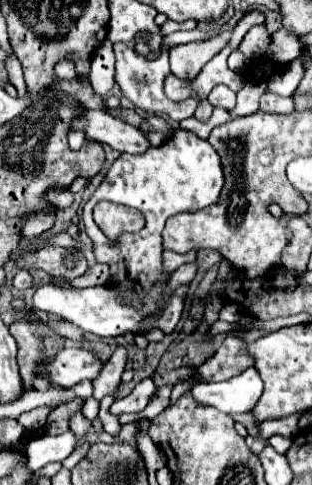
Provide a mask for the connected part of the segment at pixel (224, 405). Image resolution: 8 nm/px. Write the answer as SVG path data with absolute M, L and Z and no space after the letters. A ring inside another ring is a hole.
M254 367L220 382L194 384L190 393L200 405L210 405L222 413L248 413L262 395L262 379Z

